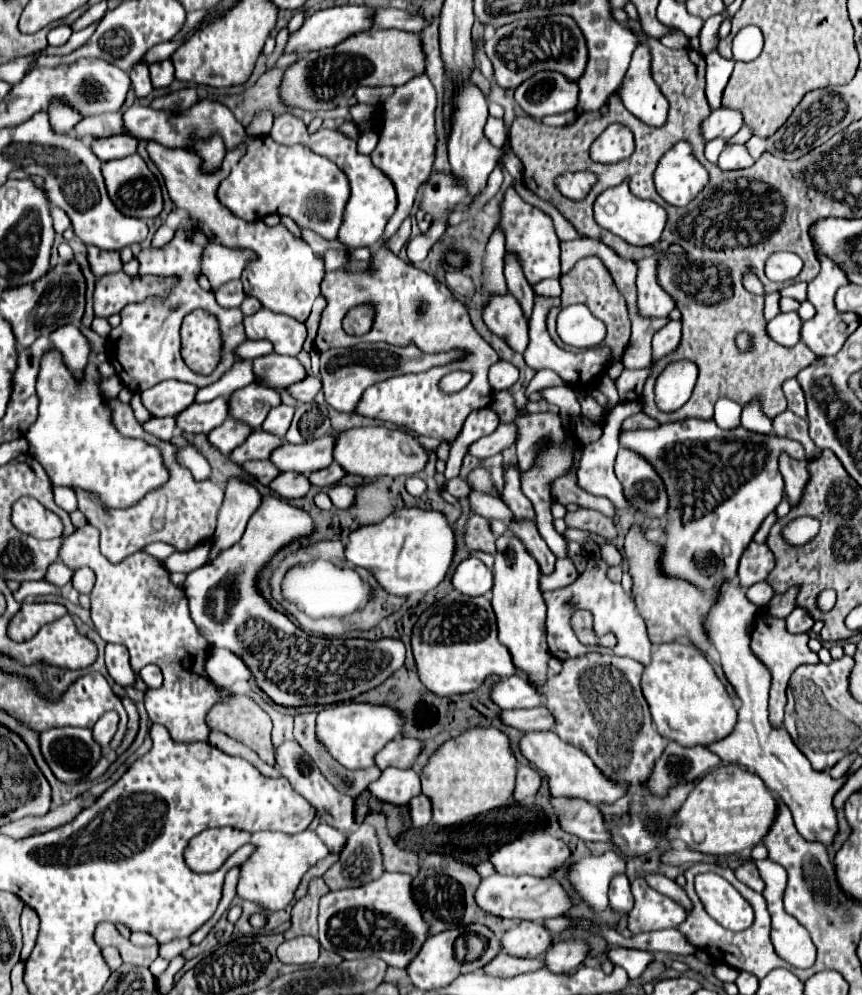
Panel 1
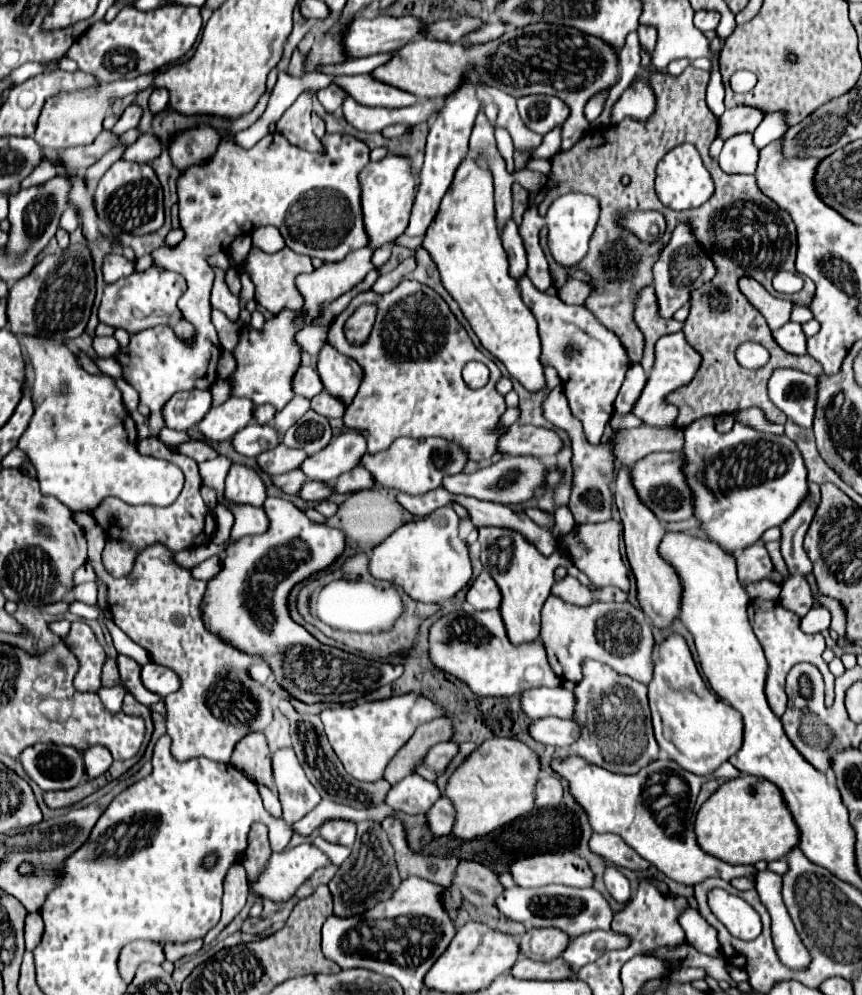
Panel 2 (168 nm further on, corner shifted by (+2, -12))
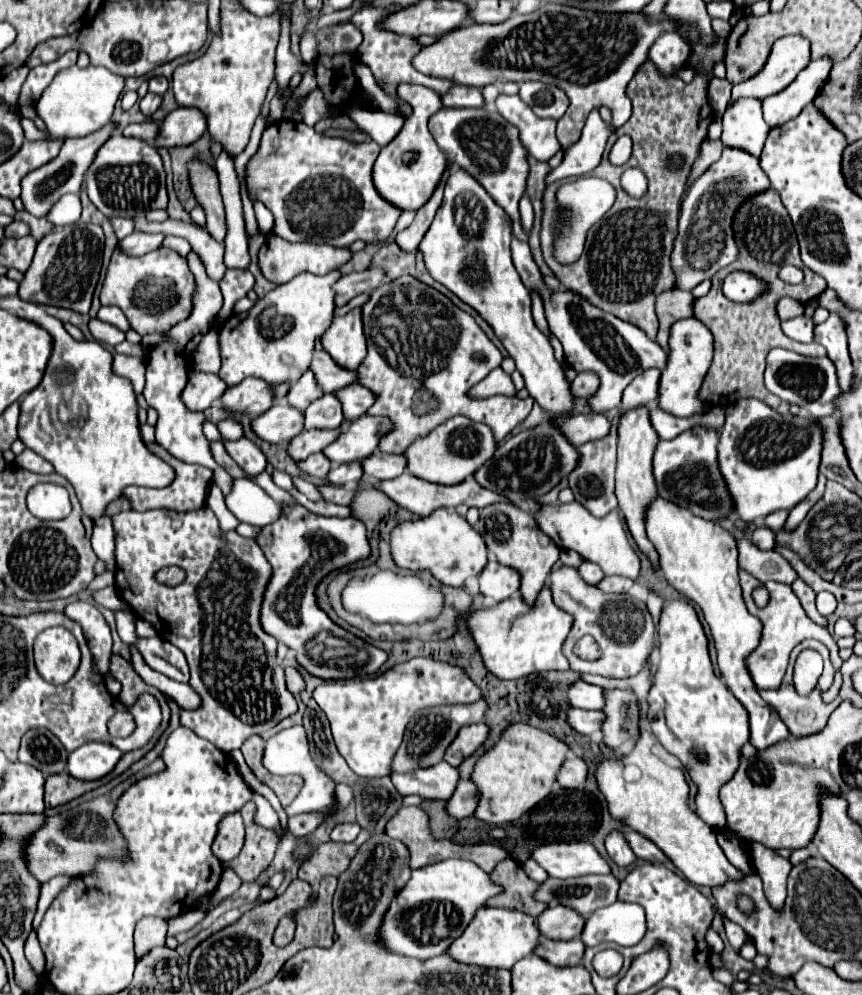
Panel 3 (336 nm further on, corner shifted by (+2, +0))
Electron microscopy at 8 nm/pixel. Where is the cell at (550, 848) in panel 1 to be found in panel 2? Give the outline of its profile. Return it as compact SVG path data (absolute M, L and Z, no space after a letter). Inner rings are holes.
M573 852L539 854L517 860L511 866L511 874L517 880L517 884L523 888L537 888L547 884L589 888L593 886L593 878L595 878L587 860L583 860Z

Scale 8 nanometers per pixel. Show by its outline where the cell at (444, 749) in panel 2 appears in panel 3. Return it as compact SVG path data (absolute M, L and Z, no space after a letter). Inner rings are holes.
M483 722L463 726L459 730L459 734L455 736L455 740L447 746L443 760L451 766L459 766L463 762L463 758L471 756L485 738L487 738L487 726Z

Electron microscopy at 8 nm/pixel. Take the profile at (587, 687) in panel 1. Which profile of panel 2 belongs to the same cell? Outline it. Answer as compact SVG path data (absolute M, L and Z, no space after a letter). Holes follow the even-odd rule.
M585 660L581 670L583 680L575 688L577 710L573 720L577 720L583 730L579 742L571 744L569 750L591 764L619 774L635 774L649 762L657 760L659 746L653 736L647 686L617 674L597 660Z

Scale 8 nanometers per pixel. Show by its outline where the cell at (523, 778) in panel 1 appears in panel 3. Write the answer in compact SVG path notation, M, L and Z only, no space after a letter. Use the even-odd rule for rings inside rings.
M569 752L569 756L565 758L565 762L561 764L561 770L557 774L557 784L561 788L581 788L585 784L585 776L587 776L587 764L583 758L575 756Z

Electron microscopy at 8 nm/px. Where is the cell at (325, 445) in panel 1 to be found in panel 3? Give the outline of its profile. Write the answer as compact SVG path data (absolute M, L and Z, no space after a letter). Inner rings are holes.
M361 416L331 442L323 454L335 464L359 462L377 448L377 440L391 428L389 420L379 416Z

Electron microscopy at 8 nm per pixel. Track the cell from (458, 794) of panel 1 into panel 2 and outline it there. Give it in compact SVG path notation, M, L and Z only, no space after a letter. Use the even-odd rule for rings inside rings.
M491 738L487 742L483 742L459 768L457 772L451 776L447 790L443 792L445 796L449 796L455 804L457 810L457 820L453 826L453 834L457 838L463 840L473 840L479 836L487 836L493 830L513 822L515 818L527 814L533 810L535 806L535 784L537 784L537 776L541 772L541 764L539 764L539 756L523 742L515 740L515 738Z

